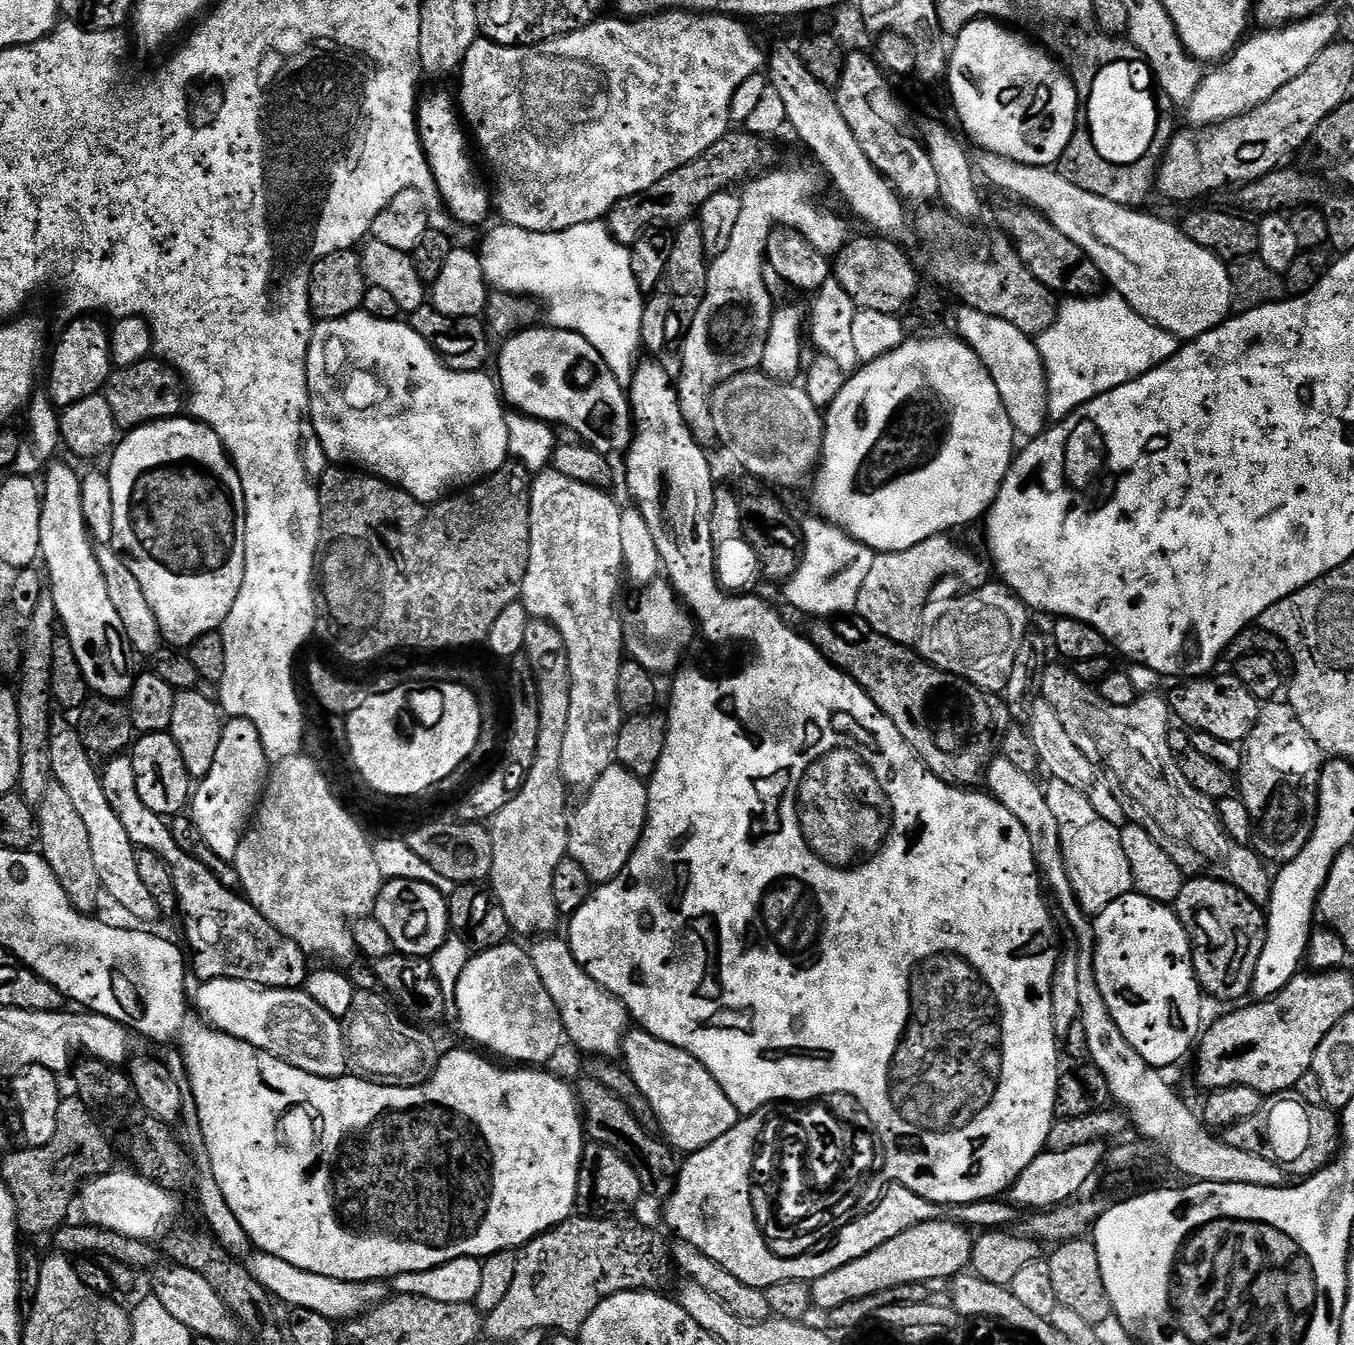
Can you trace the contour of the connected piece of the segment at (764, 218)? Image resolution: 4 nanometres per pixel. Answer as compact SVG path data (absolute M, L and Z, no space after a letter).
M780 168L765 171L743 189L739 197L742 211L738 214L738 223L734 226L734 235L730 238L730 246L722 250L709 263L706 298L702 298L702 306L698 306L698 314L694 314L694 322L687 325L684 336L684 377L679 377L680 405L682 414L690 426L693 436L701 444L708 446L716 440L716 427L712 417L712 394L719 384L725 384L743 372L755 372L763 365L766 354L766 342L770 338L770 328L774 315L774 297L767 288L764 268L768 254L768 239L774 229L793 228L802 234L823 256L835 257L843 250L850 239L848 224L840 216L827 212L816 200L816 176L804 168Z

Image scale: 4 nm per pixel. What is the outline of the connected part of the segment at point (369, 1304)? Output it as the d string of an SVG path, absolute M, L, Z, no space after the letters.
M257 1251L255 1255L250 1261L254 1278L258 1278L262 1287L281 1305L288 1304L289 1309L314 1310L322 1314L322 1318L330 1318L333 1322L349 1322L383 1303L390 1296L389 1285L384 1282L351 1284L338 1278L326 1278L322 1274L310 1274L310 1270L298 1270L298 1266L290 1266L290 1262L282 1262L282 1258L274 1254Z

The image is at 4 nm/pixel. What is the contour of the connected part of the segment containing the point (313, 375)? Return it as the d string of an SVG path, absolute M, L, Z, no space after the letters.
M363 310L351 312L346 318L337 320L321 320L312 329L312 341L308 351L306 362L306 374L308 375L308 415L312 422L312 428L325 457L336 466L355 466L365 473L378 476L381 480L387 480L395 484L403 492L409 492L415 500L424 504L435 504L455 493L457 490L467 489L477 482L493 476L503 464L509 463L508 455L508 431L506 430L506 404L502 399L502 393L497 381L487 376L487 371L479 372L453 372L439 356L412 329L411 323L400 320L379 320Z

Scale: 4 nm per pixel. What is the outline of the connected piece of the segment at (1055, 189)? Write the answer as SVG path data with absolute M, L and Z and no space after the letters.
M981 151L974 160L974 168L981 177L984 176L996 188L1001 188L1004 192L1009 192L1009 197L1015 198L1017 201L1023 202L1025 205L1031 206L1039 211L1042 215L1053 223L1054 226L1066 234L1072 242L1076 242L1081 247L1085 255L1093 260L1098 270L1101 271L1103 279L1108 284L1112 283L1115 295L1123 298L1131 308L1135 310L1140 316L1151 323L1156 324L1160 328L1166 329L1171 336L1179 338L1181 341L1187 342L1189 340L1196 340L1202 334L1206 334L1210 330L1214 330L1218 325L1223 324L1225 320L1229 319L1230 313L1234 308L1234 297L1232 294L1232 274L1229 265L1225 261L1217 258L1213 252L1206 250L1202 246L1198 246L1198 242L1194 242L1187 234L1185 234L1183 227L1171 224L1168 220L1159 220L1156 216L1147 216L1144 210L1137 210L1135 208L1127 208L1126 206L1118 206L1118 202L1109 202L1107 198L1098 198L1098 194L1090 194L1086 190L1082 190L1078 186L1074 186L1074 182L1066 182L1066 178L1062 178L1062 174L1055 167L1049 166L1047 168L1039 168L1038 166L1030 166L1029 164L1018 164L1013 160L1007 160L1001 156L995 156L993 152Z

